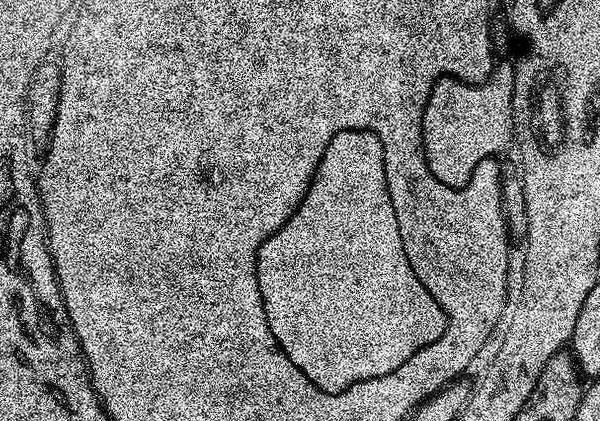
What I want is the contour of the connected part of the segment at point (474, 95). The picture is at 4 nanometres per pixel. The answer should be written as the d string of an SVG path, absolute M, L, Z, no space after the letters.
M494 74L494 82L490 82L490 84L494 84L492 88L500 88L500 96L486 96L488 92L487 86L484 85L483 82L479 82L477 84L468 84L464 83L462 80L458 80L453 76L444 76L437 80L433 84L432 94L429 95L428 104L425 106L424 114L422 115L422 124L421 130L426 134L426 152L428 152L428 160L430 160L430 166L432 166L432 170L434 170L434 174L440 178L440 180L444 180L444 182L448 182L448 184L462 184L466 178L468 178L468 170L474 166L474 162L476 160L480 160L480 158L494 158L496 155L499 155L498 152L502 151L502 153L510 146L512 140L512 130L509 126L500 126L500 98L504 98L504 96L511 96L510 94L510 86L508 84L513 85L513 78L508 78L508 82L504 80L504 74L502 74L502 78L500 80L496 80L496 76Z

